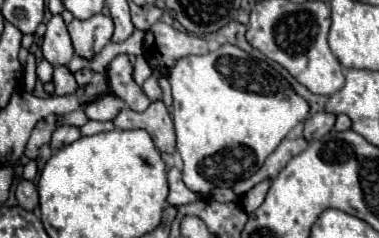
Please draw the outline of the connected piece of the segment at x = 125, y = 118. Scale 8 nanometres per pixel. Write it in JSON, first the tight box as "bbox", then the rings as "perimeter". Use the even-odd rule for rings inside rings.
{"bbox":[113,100,175,152],"perimeter":[[[153,100],[145,112],[133,112],[131,108],[123,108],[113,118],[115,128],[119,130],[131,130],[131,128],[143,128],[153,138],[155,146],[161,152],[175,152],[175,130],[173,120],[163,104],[163,100]]]}

